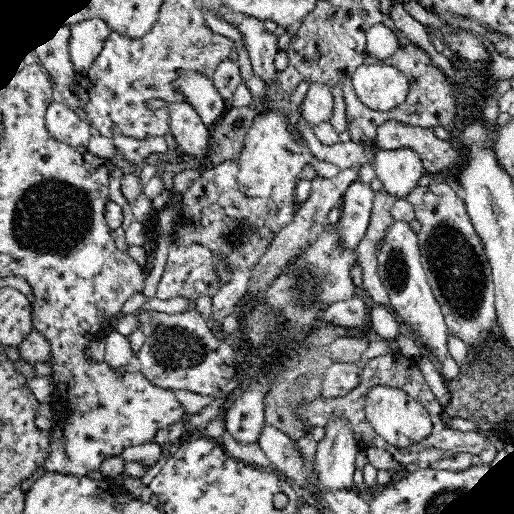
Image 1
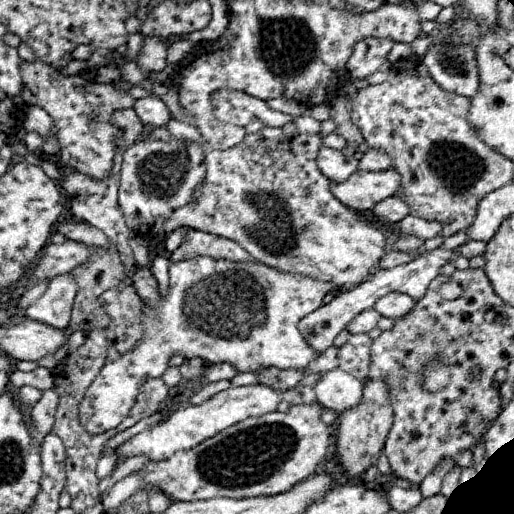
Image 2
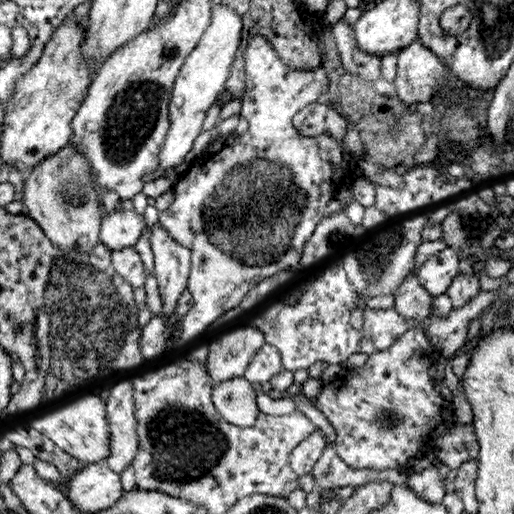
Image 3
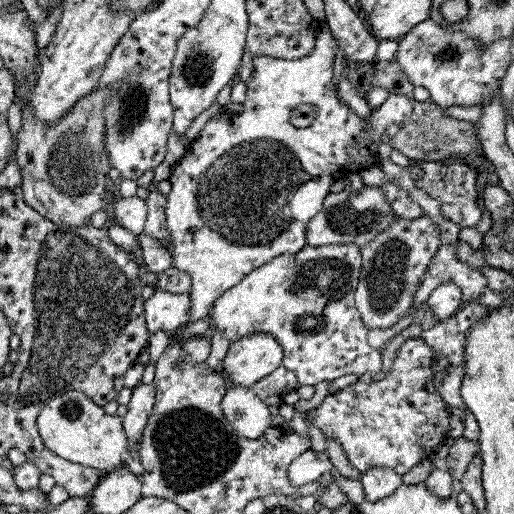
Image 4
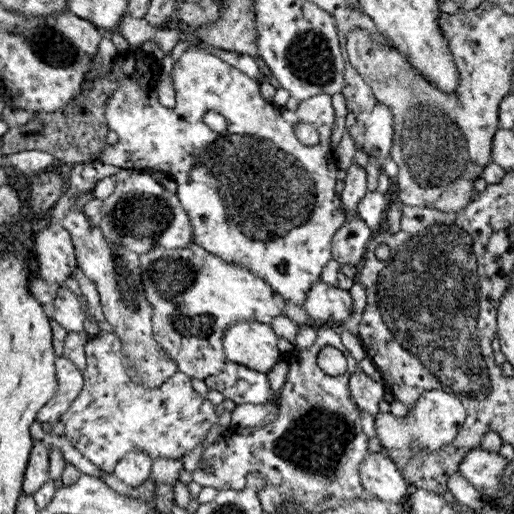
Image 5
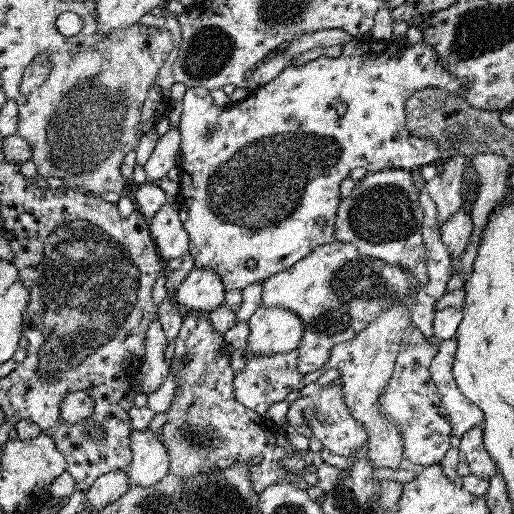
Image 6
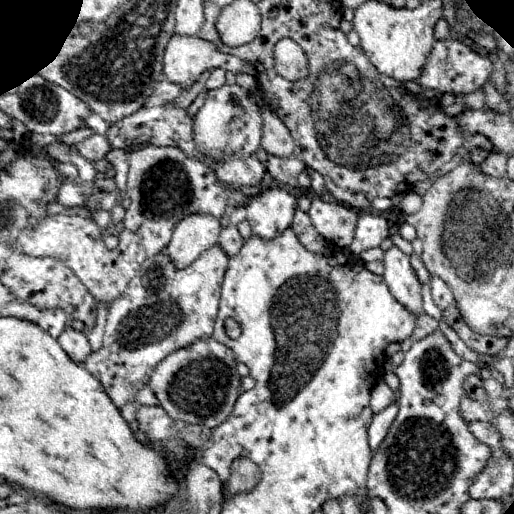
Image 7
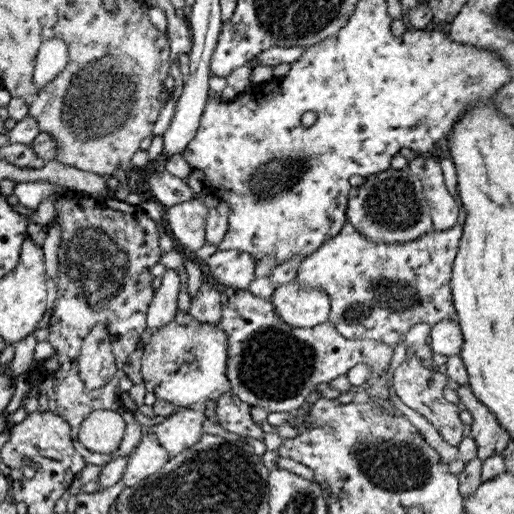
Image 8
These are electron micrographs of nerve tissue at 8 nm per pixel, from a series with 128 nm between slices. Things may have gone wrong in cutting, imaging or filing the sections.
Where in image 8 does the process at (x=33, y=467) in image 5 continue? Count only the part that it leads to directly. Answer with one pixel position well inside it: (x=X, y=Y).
(x=490, y=440)

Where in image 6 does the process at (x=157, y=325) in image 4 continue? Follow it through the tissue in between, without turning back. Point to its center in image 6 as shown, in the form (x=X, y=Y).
(x=202, y=291)

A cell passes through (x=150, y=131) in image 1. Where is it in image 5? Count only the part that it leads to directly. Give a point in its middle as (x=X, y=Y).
(x=314, y=451)

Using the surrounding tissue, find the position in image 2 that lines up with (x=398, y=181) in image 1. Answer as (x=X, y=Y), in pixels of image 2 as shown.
(x=339, y=395)

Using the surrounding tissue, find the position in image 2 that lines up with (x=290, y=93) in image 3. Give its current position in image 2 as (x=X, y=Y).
(x=113, y=356)

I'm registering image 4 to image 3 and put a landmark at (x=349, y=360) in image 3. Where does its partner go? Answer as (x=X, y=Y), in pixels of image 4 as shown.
(x=356, y=376)

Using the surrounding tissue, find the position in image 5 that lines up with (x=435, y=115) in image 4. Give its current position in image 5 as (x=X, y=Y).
(x=78, y=115)

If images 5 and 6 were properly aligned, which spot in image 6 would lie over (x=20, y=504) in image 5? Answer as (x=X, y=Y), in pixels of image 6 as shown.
(x=493, y=504)

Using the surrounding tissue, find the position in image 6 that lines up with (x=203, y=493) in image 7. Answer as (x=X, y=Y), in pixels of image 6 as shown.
(x=466, y=134)

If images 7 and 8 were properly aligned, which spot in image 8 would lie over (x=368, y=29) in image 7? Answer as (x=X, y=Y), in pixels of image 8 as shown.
(x=15, y=333)

